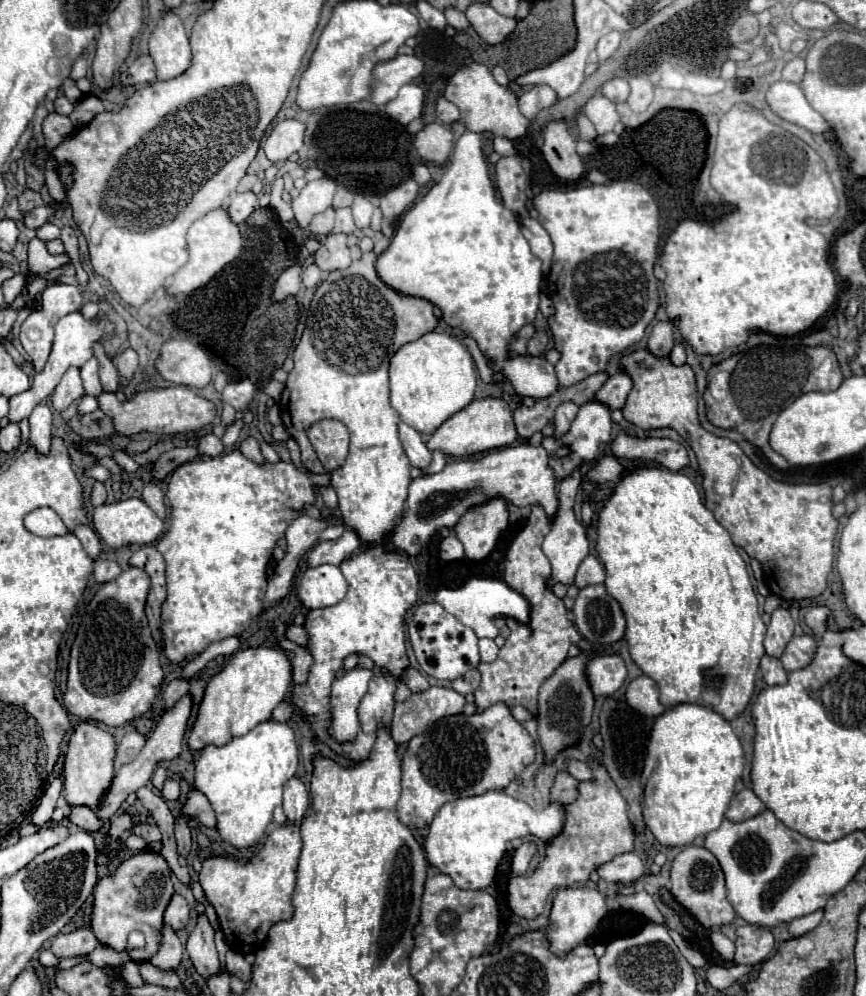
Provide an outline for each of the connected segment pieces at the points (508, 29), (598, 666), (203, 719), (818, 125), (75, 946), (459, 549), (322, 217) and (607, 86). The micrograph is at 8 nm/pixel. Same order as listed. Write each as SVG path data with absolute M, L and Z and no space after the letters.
M472 3L466 9L466 17L488 45L502 43L516 27L516 19L502 17L486 3Z
M598 655L588 661L586 667L588 681L594 695L612 695L616 693L628 677L628 669L620 655Z
M248 647L234 653L228 665L206 685L204 699L198 709L198 719L190 733L188 745L194 751L206 745L224 745L232 737L246 735L258 723L272 717L272 711L284 701L292 685L292 663L284 649L278 647Z
M790 81L774 83L768 91L768 99L776 101L774 105L776 105L776 111L782 111L780 113L782 119L796 123L812 133L830 131L830 125L826 123L826 119L810 107L798 83L790 83Z
M78 927L74 931L66 931L66 933L58 933L52 943L50 943L50 951L58 957L84 957L90 951L94 951L94 947L98 945L96 935L90 931L90 927Z
M450 533L446 539L442 539L440 543L440 557L444 561L458 561L464 559L464 547L458 541L458 537L454 533Z
M328 209L328 211L324 211L312 219L310 235L320 235L320 233L328 235L332 231L332 225L334 225L334 211Z
M614 77L602 85L602 95L608 97L612 103L624 103L628 99L628 93L630 93L630 85L626 79L620 77Z

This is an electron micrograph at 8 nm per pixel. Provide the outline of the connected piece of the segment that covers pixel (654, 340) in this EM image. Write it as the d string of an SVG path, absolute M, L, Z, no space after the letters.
M658 321L658 323L652 327L652 333L650 333L650 337L648 337L648 349L650 349L654 355L664 357L664 355L670 355L672 345L674 345L672 325L670 325L668 321Z

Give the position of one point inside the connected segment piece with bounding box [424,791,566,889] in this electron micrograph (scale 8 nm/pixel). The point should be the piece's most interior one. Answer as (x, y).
(468, 837)

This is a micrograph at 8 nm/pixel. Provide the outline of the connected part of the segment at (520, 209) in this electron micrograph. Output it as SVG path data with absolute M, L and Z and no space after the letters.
M520 155L500 157L496 163L496 183L504 205L518 217L526 217L526 175Z

